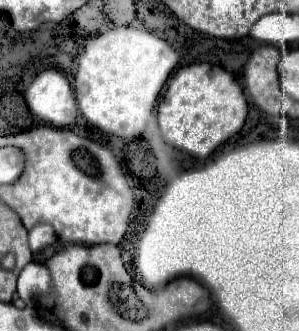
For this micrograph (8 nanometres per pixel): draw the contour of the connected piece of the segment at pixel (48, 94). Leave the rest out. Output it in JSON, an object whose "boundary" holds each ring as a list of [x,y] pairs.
{"boundary":[[[55,68],[39,72],[25,90],[25,102],[35,120],[69,128],[77,118],[77,100],[69,80]]]}

